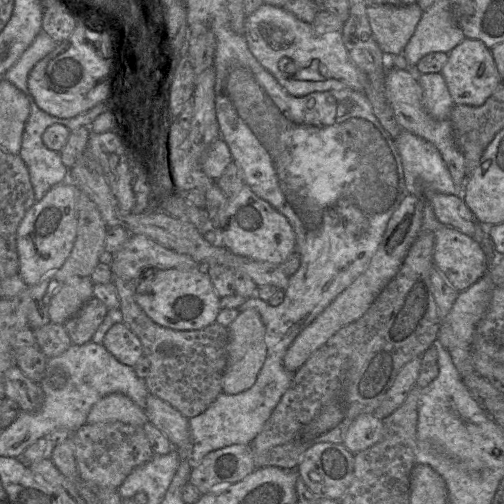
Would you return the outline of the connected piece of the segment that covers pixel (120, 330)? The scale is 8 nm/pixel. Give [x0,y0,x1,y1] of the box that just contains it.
[102,322,143,367]

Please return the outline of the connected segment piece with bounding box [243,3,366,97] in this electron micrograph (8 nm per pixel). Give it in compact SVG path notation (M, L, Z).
M263 3L254 13L245 18L243 36L249 51L256 60L292 96L302 97L312 92L344 88L361 91L365 94L366 77L352 62L340 31L317 34L311 23L301 21L282 8Z

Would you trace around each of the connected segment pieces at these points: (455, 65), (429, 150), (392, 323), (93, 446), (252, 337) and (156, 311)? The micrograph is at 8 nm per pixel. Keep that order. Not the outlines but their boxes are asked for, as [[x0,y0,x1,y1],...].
[[440,38,502,106],[394,130,461,197],[250,230,441,470],[71,421,154,489],[222,309,266,395],[135,268,220,330]]

